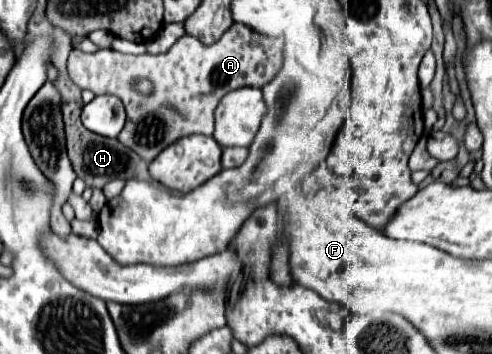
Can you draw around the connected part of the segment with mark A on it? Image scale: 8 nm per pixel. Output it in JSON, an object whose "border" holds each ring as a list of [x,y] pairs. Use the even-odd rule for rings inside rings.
{"border":[[[233,24],[217,42],[203,44],[199,38],[181,36],[163,54],[119,54],[113,50],[99,50],[93,54],[71,50],[67,70],[71,80],[93,94],[115,94],[123,100],[127,110],[127,124],[117,136],[121,144],[137,150],[137,154],[151,162],[167,146],[189,134],[213,134],[215,108],[219,100],[241,86],[263,88],[283,66],[281,38],[261,36],[245,24]],[[137,78],[147,78],[153,84],[151,94],[141,94],[135,88]]]}

